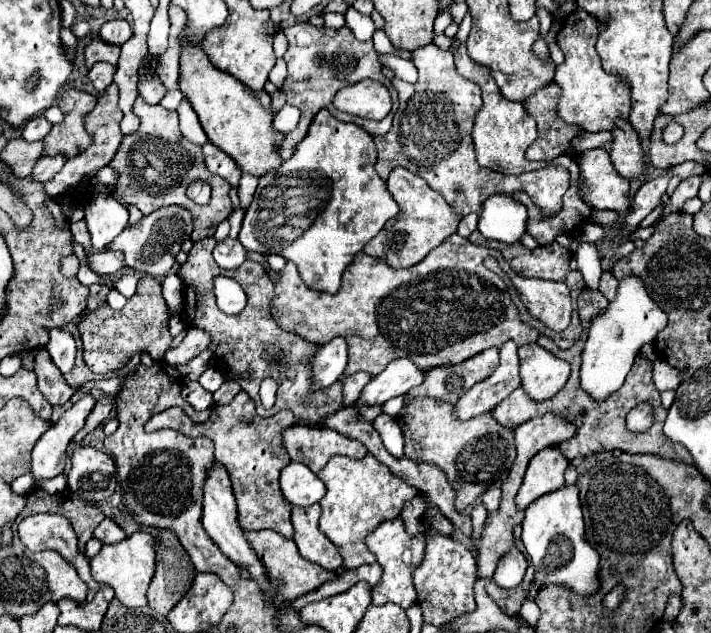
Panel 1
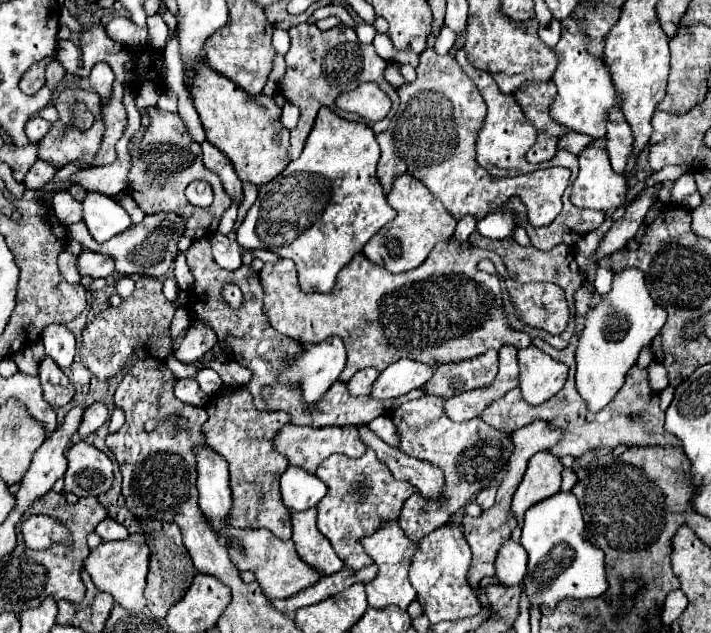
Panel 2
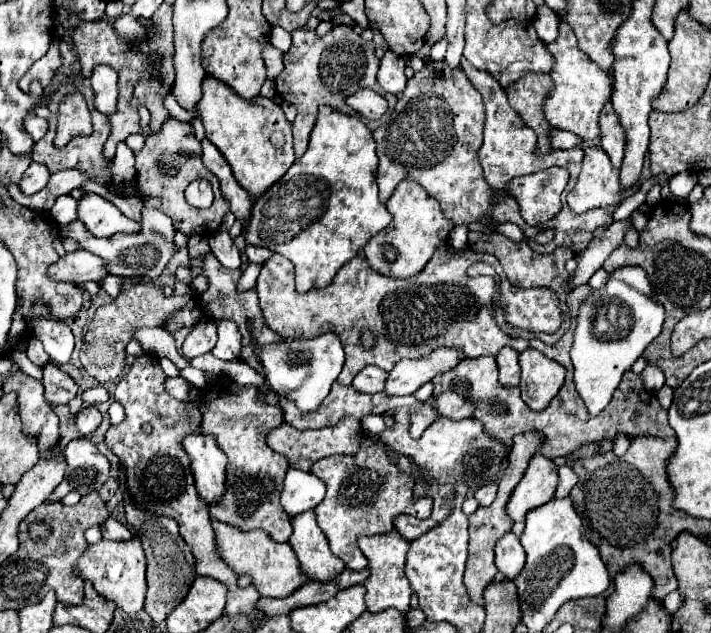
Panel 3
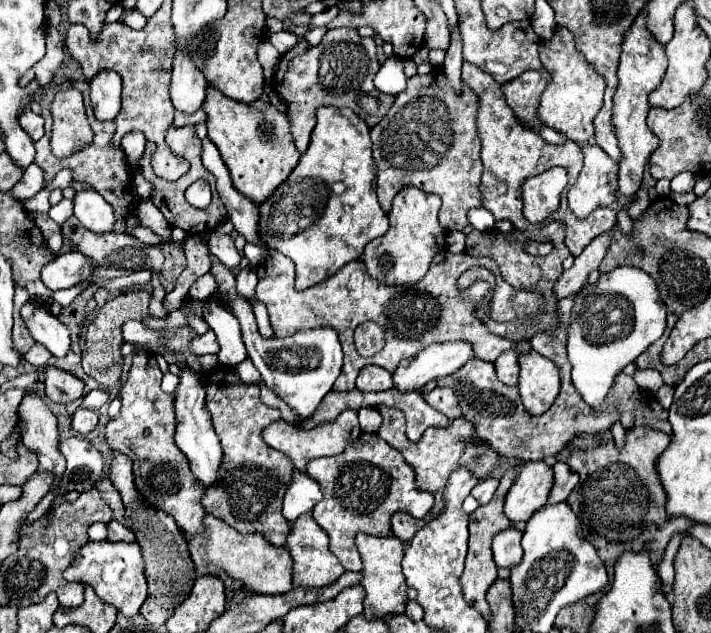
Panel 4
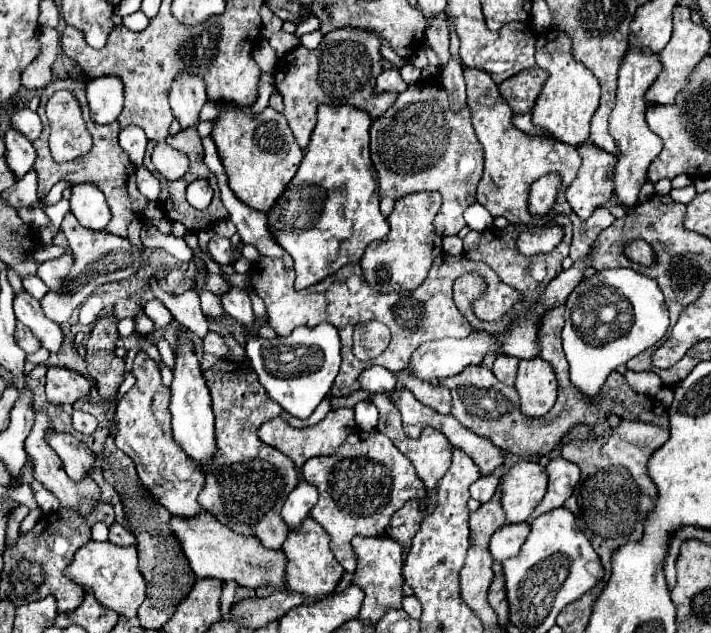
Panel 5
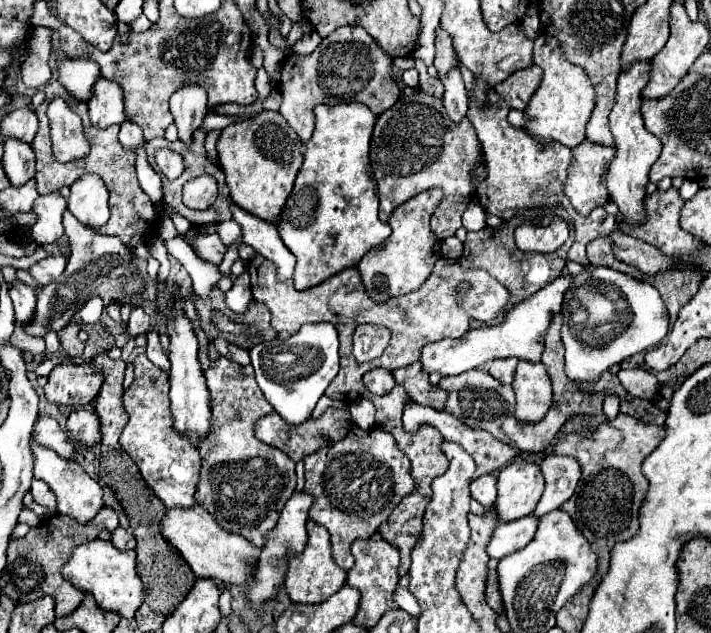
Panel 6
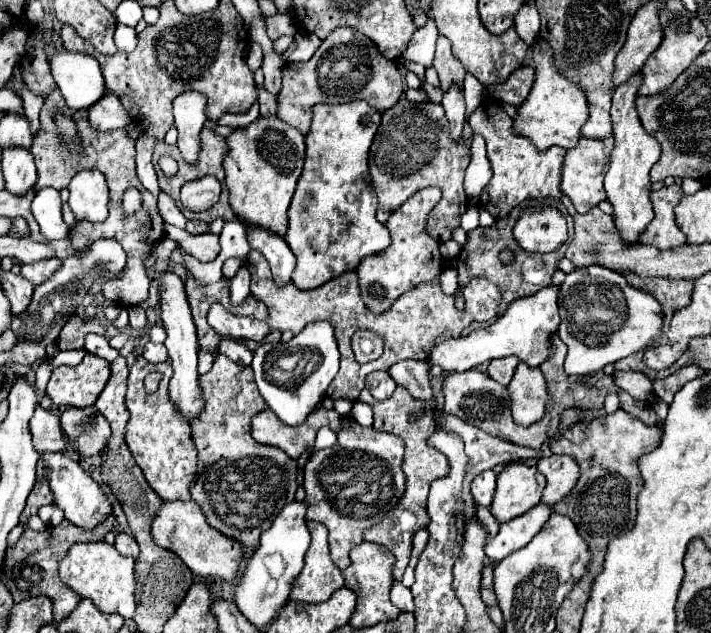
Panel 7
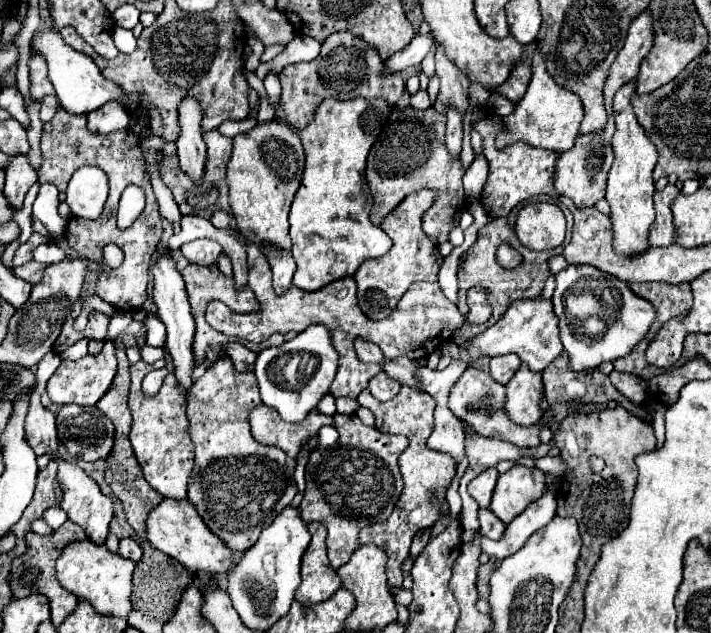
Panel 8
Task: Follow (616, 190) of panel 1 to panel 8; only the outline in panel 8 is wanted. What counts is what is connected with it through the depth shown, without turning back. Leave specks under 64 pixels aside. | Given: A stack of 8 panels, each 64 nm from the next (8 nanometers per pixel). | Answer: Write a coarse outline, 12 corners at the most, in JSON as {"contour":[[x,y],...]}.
{"contour":[[614,124],[580,134],[554,186],[578,208],[606,194]]}

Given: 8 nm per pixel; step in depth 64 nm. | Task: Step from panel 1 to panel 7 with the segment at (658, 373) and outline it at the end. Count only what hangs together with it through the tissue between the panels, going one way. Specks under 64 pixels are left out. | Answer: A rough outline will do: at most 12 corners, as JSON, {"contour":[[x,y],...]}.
{"contour":[[614,372],[614,382],[636,400],[652,398],[644,372]]}

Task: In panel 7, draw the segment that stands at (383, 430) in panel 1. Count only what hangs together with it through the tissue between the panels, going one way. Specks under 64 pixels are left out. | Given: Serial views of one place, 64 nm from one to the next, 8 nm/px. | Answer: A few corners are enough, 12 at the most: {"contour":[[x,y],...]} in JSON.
{"contour":[[358,400],[350,414],[360,426],[372,426],[372,406]]}

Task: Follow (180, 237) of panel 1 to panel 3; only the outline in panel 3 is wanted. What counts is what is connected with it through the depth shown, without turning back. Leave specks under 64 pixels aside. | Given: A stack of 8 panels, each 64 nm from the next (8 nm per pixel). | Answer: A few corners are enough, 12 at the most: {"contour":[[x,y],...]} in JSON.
{"contour":[[142,208],[142,230],[96,238],[62,228],[106,260],[108,274],[158,278],[174,254],[168,214]]}

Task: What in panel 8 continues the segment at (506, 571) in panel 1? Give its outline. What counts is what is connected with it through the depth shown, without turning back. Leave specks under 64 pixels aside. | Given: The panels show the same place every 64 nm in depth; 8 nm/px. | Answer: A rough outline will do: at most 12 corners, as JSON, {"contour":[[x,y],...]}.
{"contour":[[544,492],[504,530],[482,538],[482,552],[504,560],[556,516],[556,496]]}

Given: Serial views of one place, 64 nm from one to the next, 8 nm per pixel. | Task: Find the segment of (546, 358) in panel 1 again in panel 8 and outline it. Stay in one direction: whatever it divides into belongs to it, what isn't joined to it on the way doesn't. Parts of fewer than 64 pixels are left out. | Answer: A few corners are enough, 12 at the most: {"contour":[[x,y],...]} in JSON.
{"contour":[[526,364],[506,384],[512,422],[542,418],[542,374]]}

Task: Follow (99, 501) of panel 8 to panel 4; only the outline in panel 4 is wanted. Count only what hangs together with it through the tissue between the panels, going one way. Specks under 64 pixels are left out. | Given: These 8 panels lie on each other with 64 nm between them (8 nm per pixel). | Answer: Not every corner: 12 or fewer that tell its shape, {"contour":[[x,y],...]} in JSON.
{"contour":[[36,390],[24,392],[24,446],[52,470],[58,488],[66,460],[58,420]]}

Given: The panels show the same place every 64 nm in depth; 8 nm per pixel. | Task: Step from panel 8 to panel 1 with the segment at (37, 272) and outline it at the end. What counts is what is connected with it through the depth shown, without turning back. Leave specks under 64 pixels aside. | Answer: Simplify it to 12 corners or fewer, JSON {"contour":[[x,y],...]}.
{"contour":[[90,252],[88,264],[98,276],[124,268],[124,254]]}

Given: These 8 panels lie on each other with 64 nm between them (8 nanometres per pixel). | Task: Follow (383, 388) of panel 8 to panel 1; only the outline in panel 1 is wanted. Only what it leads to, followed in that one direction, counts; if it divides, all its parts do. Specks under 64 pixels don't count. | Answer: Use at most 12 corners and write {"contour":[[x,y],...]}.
{"contour":[[364,372],[342,378],[344,404],[356,402],[360,390],[370,382]]}

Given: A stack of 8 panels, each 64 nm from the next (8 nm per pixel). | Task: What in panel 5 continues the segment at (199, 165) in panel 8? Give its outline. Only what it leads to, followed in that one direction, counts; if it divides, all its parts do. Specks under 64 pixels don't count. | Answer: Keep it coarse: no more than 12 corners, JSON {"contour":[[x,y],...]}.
{"contour":[[180,72],[170,108],[182,128],[198,122],[208,102],[204,80]]}

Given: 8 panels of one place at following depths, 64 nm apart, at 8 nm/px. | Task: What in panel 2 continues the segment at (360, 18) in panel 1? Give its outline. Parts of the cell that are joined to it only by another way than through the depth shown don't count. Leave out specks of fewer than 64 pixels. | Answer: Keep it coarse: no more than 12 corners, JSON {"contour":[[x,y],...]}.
{"contour":[[356,22],[360,42],[372,42],[376,30],[368,22]]}

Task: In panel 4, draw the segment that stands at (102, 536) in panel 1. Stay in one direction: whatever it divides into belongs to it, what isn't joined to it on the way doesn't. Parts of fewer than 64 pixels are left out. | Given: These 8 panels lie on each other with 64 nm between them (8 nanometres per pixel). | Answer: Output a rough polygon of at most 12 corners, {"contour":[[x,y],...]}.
{"contour":[[108,522],[110,542],[134,542],[134,532],[120,522]]}

